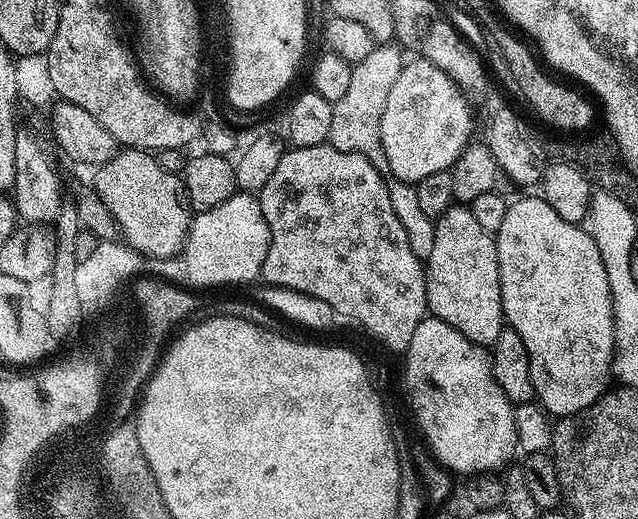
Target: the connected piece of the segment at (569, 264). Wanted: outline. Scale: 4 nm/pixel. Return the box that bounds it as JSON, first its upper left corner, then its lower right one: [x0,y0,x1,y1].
[495,196,615,416]

